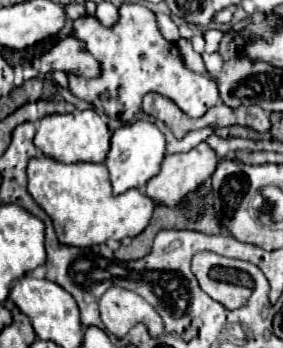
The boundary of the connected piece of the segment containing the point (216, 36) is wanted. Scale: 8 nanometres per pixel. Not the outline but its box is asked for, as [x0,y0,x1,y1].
[203,29,223,53]

